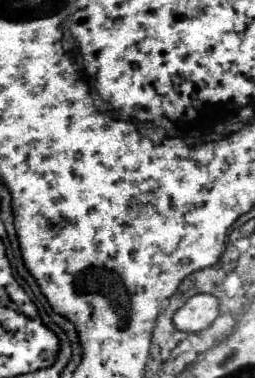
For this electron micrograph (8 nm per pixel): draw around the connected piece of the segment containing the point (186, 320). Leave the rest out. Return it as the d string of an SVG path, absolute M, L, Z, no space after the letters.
M210 294L192 296L176 314L174 324L184 332L198 332L208 328L218 316L218 298Z

